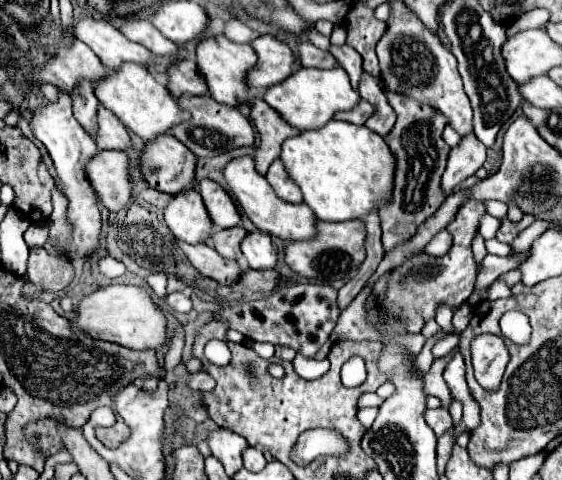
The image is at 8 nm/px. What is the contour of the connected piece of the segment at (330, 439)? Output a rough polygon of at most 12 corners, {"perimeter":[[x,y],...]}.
{"perimeter":[[306,430],[292,458],[310,464],[318,456],[344,456],[348,440],[336,430]]}

